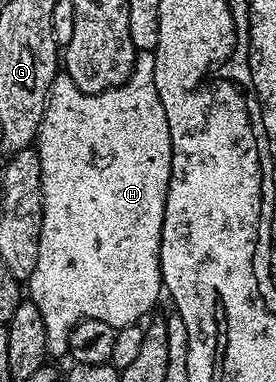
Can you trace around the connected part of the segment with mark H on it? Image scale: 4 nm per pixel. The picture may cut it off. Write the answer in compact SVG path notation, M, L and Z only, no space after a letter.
M138 52L132 74L117 88L81 92L70 76L54 77L36 141L42 183L42 225L40 254L28 281L28 299L44 317L47 353L65 357L67 335L80 320L100 318L100 322L108 322L108 326L116 329L145 321L158 295L163 295L158 255L170 181L172 138L164 106L160 106L160 94L156 94L155 70L153 52Z

